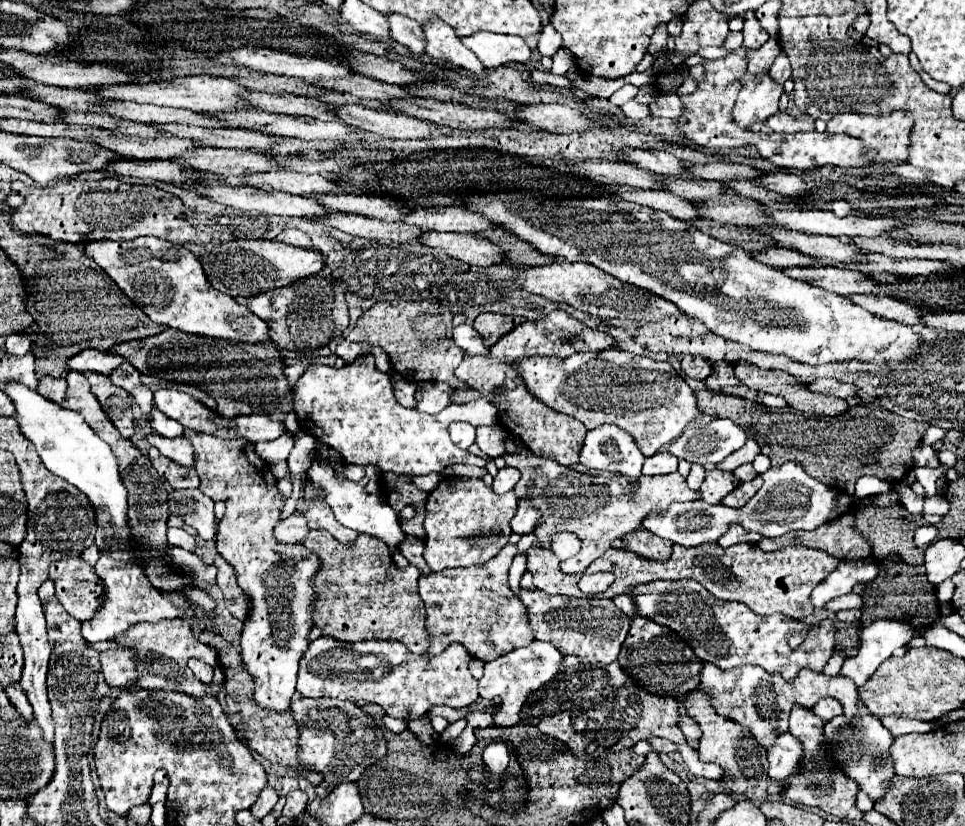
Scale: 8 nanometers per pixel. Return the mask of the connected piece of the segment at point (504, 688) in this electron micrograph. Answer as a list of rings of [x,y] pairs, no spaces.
[[[535,639],[529,647],[509,651],[501,659],[485,663],[485,673],[479,679],[479,695],[487,697],[487,699],[493,699],[495,695],[499,695],[503,699],[503,703],[493,713],[495,725],[499,725],[499,727],[517,725],[519,723],[519,713],[521,713],[527,697],[533,691],[547,685],[557,673],[563,671],[563,659],[565,659],[565,653],[561,653],[555,643]]]

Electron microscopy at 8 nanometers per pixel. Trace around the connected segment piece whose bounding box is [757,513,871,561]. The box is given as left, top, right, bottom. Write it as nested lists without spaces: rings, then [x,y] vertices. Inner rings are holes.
[[[845,513],[827,525],[817,527],[815,531],[791,531],[783,537],[761,539],[757,547],[761,551],[777,551],[787,545],[805,545],[811,549],[825,549],[833,557],[851,561],[871,557],[871,547],[865,543],[861,533],[853,531],[853,513]]]

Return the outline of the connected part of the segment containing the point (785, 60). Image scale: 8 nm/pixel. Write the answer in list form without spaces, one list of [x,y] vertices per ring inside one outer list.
[[[781,51],[781,53],[777,55],[777,59],[773,61],[773,65],[771,65],[769,73],[773,75],[773,79],[779,79],[781,83],[783,83],[783,81],[787,81],[787,79],[791,77],[791,65],[789,65],[789,57],[787,57],[783,51]]]

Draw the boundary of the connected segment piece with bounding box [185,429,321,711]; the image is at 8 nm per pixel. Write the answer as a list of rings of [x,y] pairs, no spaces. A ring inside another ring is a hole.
[[[185,431],[185,437],[191,441],[193,449],[195,449],[195,471],[201,479],[201,485],[199,489],[211,497],[213,501],[225,501],[227,503],[227,511],[223,515],[223,519],[219,521],[219,531],[217,531],[217,551],[219,555],[235,569],[235,577],[237,577],[237,585],[243,589],[243,593],[247,595],[249,599],[249,615],[245,619],[245,625],[243,625],[243,635],[241,635],[241,657],[243,657],[243,663],[247,667],[247,671],[253,675],[255,679],[255,701],[261,703],[263,707],[267,709],[273,709],[273,711],[283,711],[283,709],[289,709],[289,703],[291,703],[291,695],[295,693],[295,679],[297,679],[297,667],[299,667],[299,659],[303,657],[303,653],[307,651],[309,647],[309,631],[313,629],[313,601],[315,601],[315,593],[313,593],[313,585],[311,581],[315,579],[317,571],[321,569],[321,559],[309,551],[307,547],[303,547],[303,543],[281,543],[273,537],[273,529],[275,525],[281,521],[281,509],[283,509],[283,495],[277,487],[277,479],[273,477],[273,473],[269,471],[269,465],[257,457],[255,453],[255,445],[249,441],[249,439],[243,439],[243,437],[237,437],[237,439],[219,439],[219,437],[211,437],[211,435],[205,435],[205,433],[197,433],[197,431]]]

